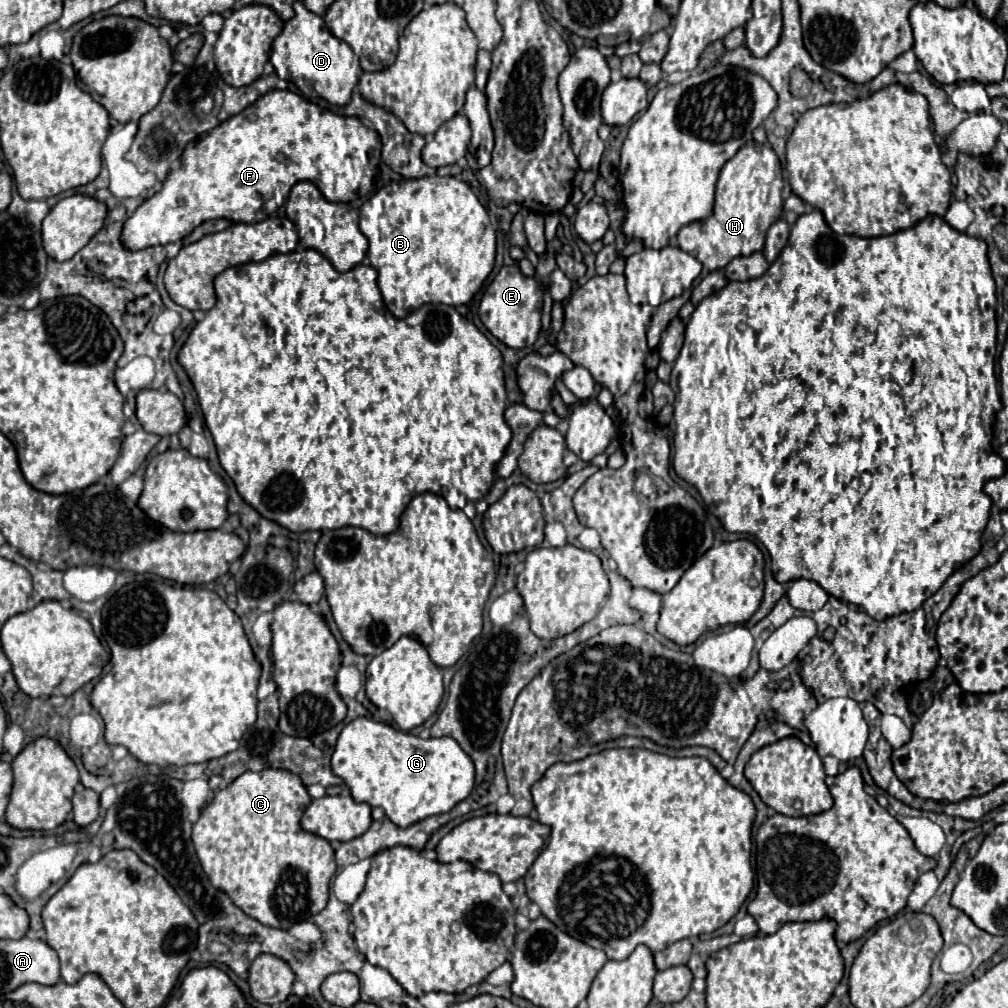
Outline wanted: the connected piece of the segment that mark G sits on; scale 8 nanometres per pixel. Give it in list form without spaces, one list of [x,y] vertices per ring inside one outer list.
[[[355,718],[341,730],[331,758],[331,766],[333,772],[345,780],[355,802],[365,802],[369,806],[385,808],[387,818],[401,828],[407,828],[433,814],[449,812],[457,802],[465,800],[471,794],[475,784],[473,760],[463,752],[459,742],[453,740],[451,736],[423,740],[415,734],[395,730],[393,726],[371,718]]]

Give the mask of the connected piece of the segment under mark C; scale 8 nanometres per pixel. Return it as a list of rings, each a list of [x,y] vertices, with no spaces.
[[[265,768],[261,772],[247,770],[227,788],[219,790],[193,824],[193,844],[211,884],[227,892],[245,914],[265,926],[289,930],[293,924],[321,912],[327,904],[329,882],[337,866],[331,844],[321,836],[305,832],[299,824],[309,804],[311,796],[297,774],[281,768]]]

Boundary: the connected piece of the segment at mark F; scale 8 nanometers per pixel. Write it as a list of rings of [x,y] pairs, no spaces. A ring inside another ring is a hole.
[[[271,90],[267,94],[263,94],[259,100],[255,100],[255,104],[247,106],[243,112],[231,116],[229,120],[225,120],[223,124],[219,124],[217,128],[213,128],[211,132],[195,138],[193,142],[187,144],[183,156],[181,156],[181,168],[179,170],[173,170],[169,172],[163,188],[159,192],[153,194],[153,198],[147,198],[135,212],[133,216],[127,218],[125,222],[125,228],[123,228],[123,234],[121,234],[121,240],[123,244],[129,248],[129,250],[143,250],[143,248],[149,248],[149,246],[165,246],[169,242],[181,242],[183,238],[187,238],[199,224],[203,224],[205,220],[217,220],[217,218],[227,218],[227,220],[233,220],[233,222],[245,222],[245,224],[253,224],[253,222],[261,222],[265,220],[269,214],[273,214],[277,208],[281,208],[289,196],[289,190],[293,188],[295,182],[301,182],[301,180],[311,180],[313,184],[319,186],[321,194],[329,200],[329,202],[343,202],[348,203],[351,200],[355,200],[359,196],[364,197],[368,195],[374,188],[376,178],[379,174],[379,134],[373,130],[373,128],[367,128],[359,118],[355,116],[339,116],[339,114],[333,114],[331,110],[323,110],[321,106],[305,100],[303,96],[291,92],[291,90]],[[367,182],[367,193],[359,193],[361,183]]]

